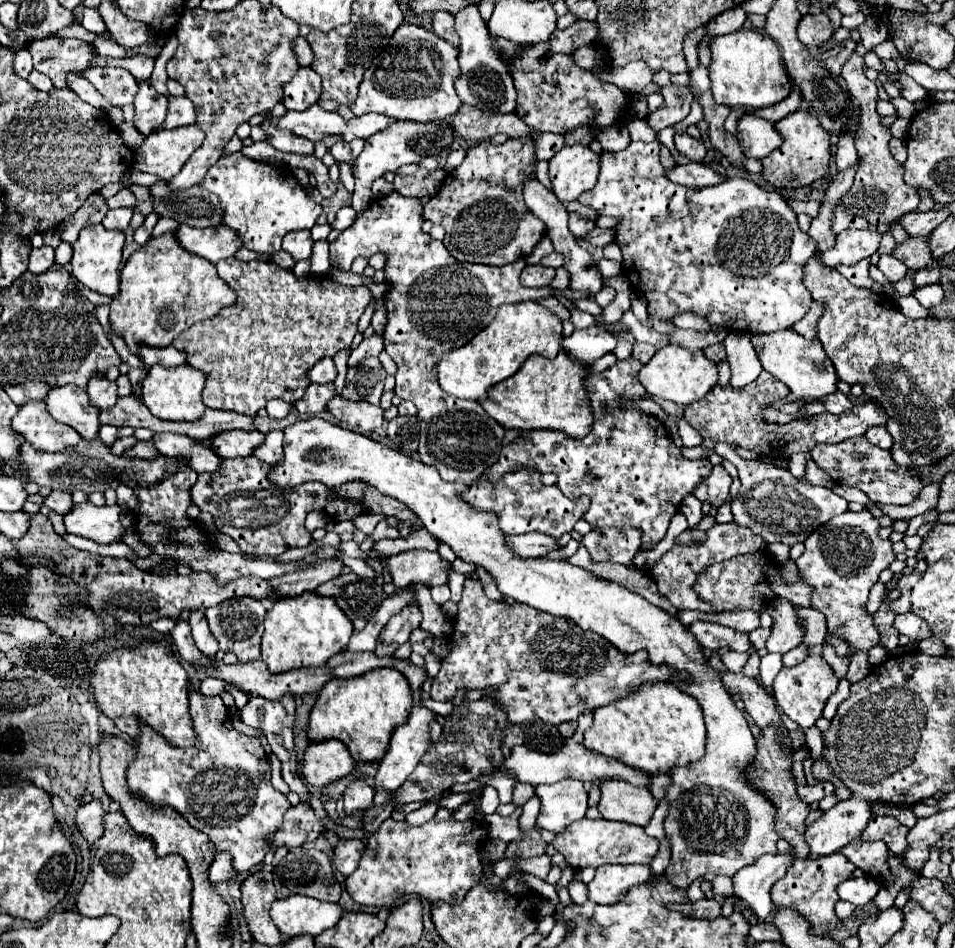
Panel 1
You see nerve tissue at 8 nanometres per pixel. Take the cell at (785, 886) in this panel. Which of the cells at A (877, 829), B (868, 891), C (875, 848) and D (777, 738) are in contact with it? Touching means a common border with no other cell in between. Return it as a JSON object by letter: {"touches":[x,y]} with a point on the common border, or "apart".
{"A":"apart","B":{"touches":[839,884]},"C":{"touches":[847,858]},"D":{"touches":[801,858]}}

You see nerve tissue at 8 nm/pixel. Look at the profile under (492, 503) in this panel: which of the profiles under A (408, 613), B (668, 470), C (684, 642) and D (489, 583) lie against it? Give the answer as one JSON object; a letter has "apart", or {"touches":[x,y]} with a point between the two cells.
{"A":"apart","B":{"touches":[510,471]},"C":{"touches":[481,511]},"D":"apart"}

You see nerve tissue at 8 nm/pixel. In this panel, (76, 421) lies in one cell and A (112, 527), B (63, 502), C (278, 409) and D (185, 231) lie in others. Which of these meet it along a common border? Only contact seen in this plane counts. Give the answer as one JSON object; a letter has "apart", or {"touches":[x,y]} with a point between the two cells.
{"A":"apart","B":"apart","C":"apart","D":"apart"}

